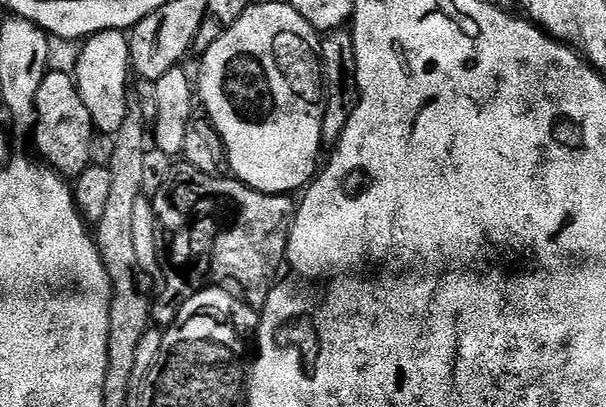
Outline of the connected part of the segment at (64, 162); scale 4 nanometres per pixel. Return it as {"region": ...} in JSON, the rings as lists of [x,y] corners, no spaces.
{"region":[[[49,70],[36,93],[36,150],[39,161],[50,167],[64,180],[75,180],[88,166],[93,165],[92,134],[94,127],[89,109],[82,102],[72,74]]]}

